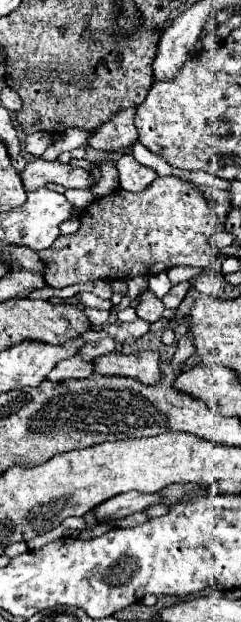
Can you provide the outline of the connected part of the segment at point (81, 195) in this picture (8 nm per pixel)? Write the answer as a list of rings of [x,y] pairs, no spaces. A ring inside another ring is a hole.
[[[66,190],[64,194],[66,194],[66,198],[68,198],[70,202],[74,202],[74,206],[78,206],[78,208],[86,208],[86,206],[94,200],[94,196],[92,196],[90,190]]]

